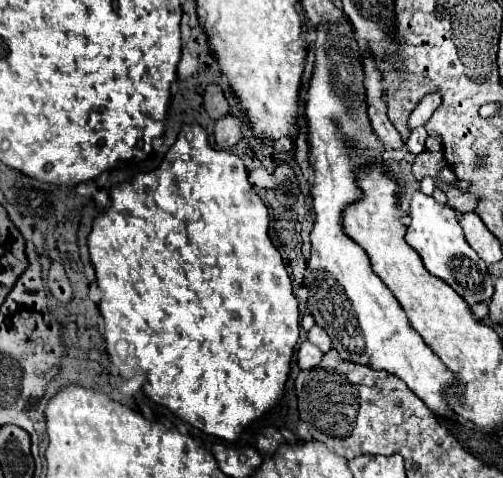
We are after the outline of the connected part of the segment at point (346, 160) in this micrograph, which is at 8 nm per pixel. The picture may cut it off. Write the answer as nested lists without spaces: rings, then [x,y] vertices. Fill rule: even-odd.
[[[346,20],[342,26],[332,26],[330,30],[318,30],[314,44],[314,72],[310,78],[310,90],[306,100],[306,118],[308,118],[308,142],[312,154],[314,168],[314,212],[316,224],[312,230],[312,258],[308,260],[308,268],[304,274],[304,286],[308,290],[308,310],[314,316],[316,324],[326,330],[332,340],[332,348],[338,350],[340,358],[370,366],[374,370],[384,370],[402,382],[406,382],[408,390],[412,390],[438,418],[456,420],[456,412],[448,406],[446,392],[456,382],[454,374],[444,366],[444,362],[424,344],[420,334],[412,330],[402,306],[396,302],[394,294],[376,278],[370,268],[368,254],[350,238],[346,238],[340,220],[342,210],[360,198],[360,188],[356,186],[356,168],[364,164],[384,164],[384,146],[374,134],[368,114],[366,114],[366,98],[364,98],[364,72],[360,62],[360,46],[356,42],[352,24]]]

